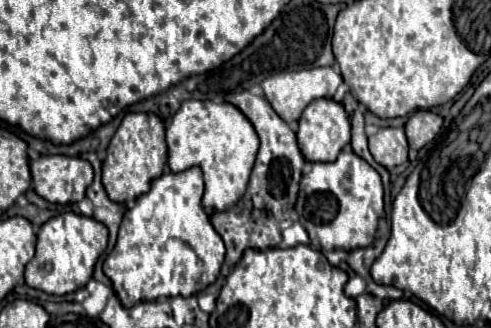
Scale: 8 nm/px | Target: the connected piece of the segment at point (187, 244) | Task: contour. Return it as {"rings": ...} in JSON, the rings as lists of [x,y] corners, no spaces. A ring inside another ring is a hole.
{"rings":[[[198,167],[182,173],[164,173],[152,181],[150,191],[140,195],[136,205],[124,213],[124,221],[118,231],[118,243],[104,261],[104,273],[112,281],[114,293],[126,309],[140,301],[154,301],[158,297],[190,297],[216,281],[226,249],[222,237],[214,231],[208,215],[202,209],[202,193],[204,181]]]}

